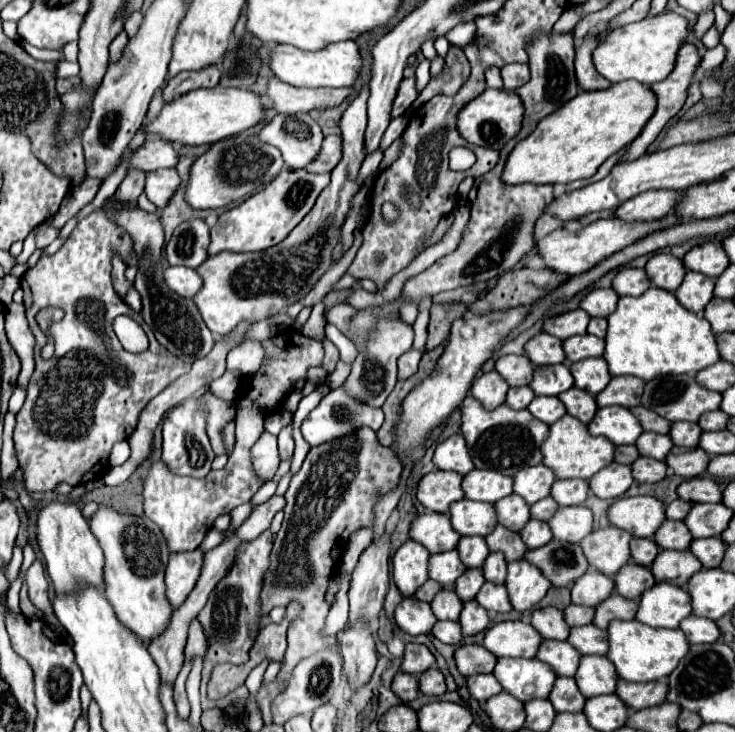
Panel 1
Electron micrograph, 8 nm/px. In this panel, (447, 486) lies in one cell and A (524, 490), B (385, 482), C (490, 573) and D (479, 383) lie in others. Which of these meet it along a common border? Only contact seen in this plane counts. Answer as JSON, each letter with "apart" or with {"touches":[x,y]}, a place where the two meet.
{"A":"apart","B":"apart","C":"apart","D":"apart"}

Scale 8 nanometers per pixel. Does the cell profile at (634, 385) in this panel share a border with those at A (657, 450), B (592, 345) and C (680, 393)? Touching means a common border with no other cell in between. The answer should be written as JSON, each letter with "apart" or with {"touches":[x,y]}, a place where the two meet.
{"A":"apart","B":"apart","C":{"touches":[642,392]}}

